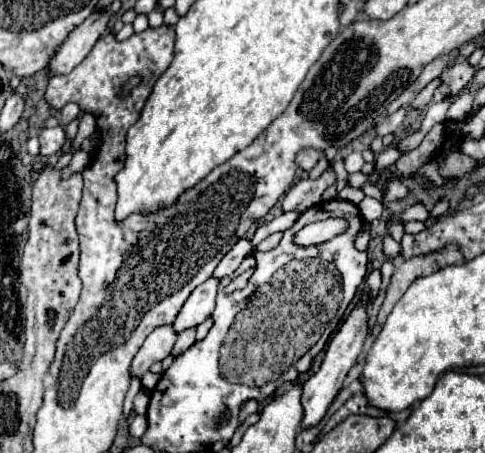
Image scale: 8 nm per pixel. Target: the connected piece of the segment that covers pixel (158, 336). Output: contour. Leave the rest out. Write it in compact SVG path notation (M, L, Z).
M171 326L155 328L147 336L147 340L143 342L137 356L131 362L131 378L143 378L143 374L149 372L153 362L161 362L163 358L167 358L175 340L177 340L177 334L173 332Z

